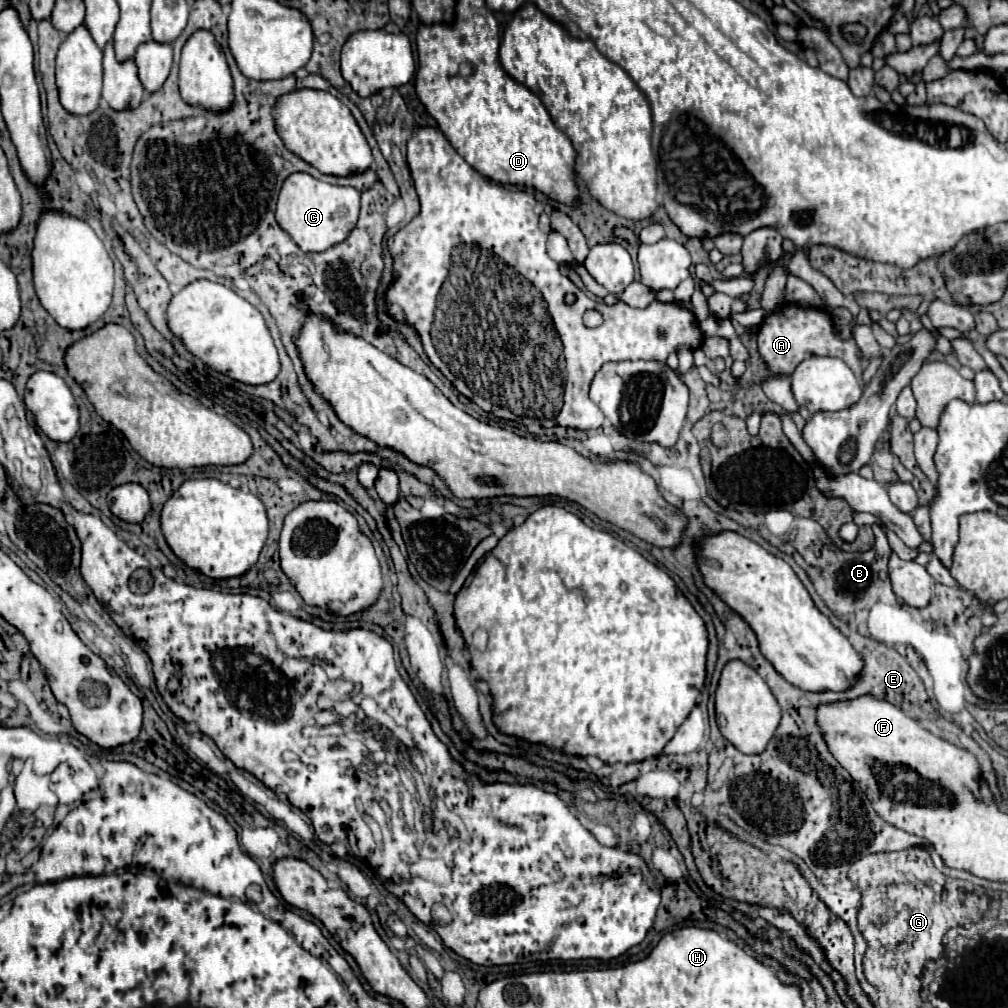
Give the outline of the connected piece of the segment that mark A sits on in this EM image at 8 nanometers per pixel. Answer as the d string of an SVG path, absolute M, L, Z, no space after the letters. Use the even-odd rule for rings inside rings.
M774 310L758 328L758 352L770 372L792 374L794 368L810 356L834 356L844 360L858 376L862 374L862 360L854 340L840 340L832 318L824 310Z

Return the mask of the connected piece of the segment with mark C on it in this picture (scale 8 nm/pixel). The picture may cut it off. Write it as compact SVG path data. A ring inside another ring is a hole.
M296 172L284 180L284 186L278 196L276 220L282 230L290 234L290 238L304 252L324 252L348 238L358 222L360 212L360 192L354 188L332 186L312 178L310 174Z

